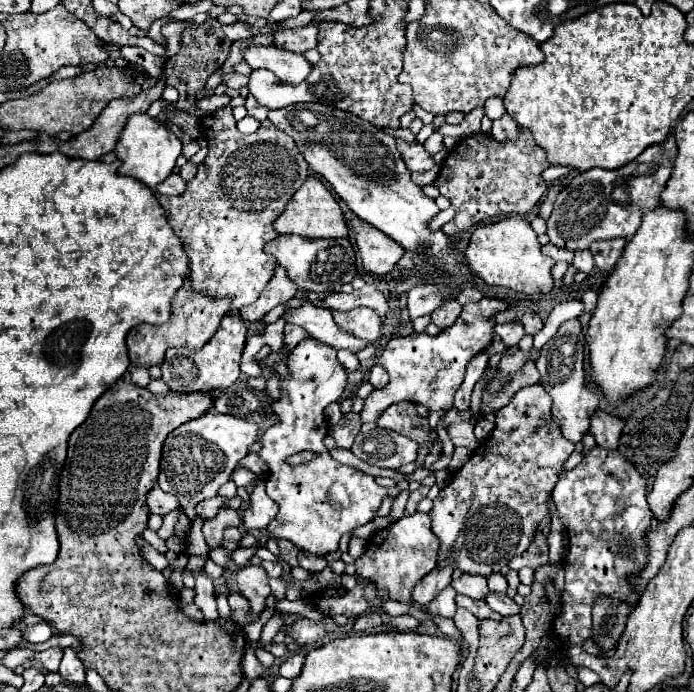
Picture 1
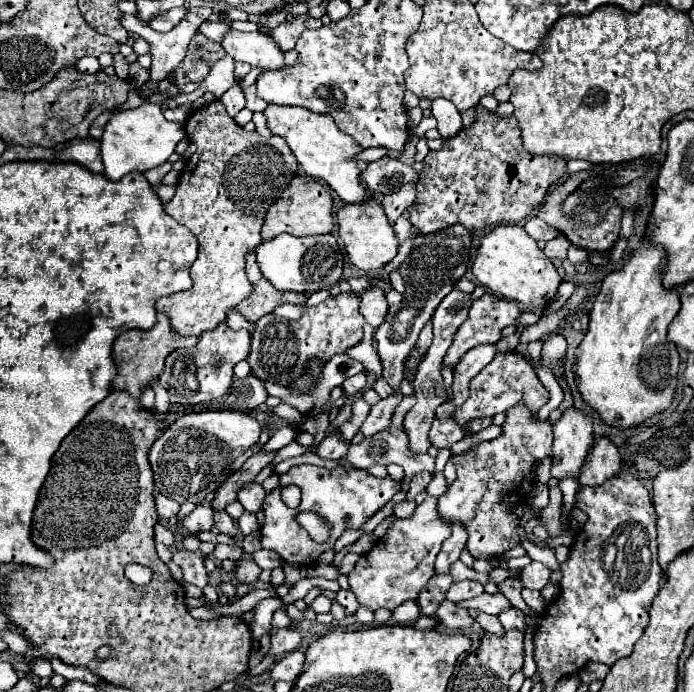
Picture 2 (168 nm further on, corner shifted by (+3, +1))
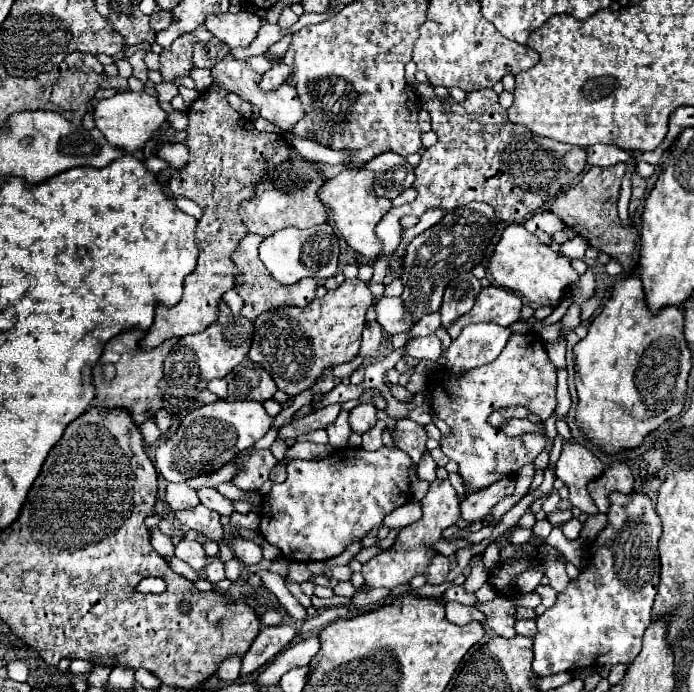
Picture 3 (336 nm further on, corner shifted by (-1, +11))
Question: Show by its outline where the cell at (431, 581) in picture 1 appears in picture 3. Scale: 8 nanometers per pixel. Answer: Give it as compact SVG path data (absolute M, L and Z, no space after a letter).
M508 478L508 480L498 480L496 484L492 484L492 488L484 488L480 492L472 492L468 494L460 508L462 508L462 520L468 522L470 526L474 522L482 522L490 510L506 496L510 496L514 492L514 478Z

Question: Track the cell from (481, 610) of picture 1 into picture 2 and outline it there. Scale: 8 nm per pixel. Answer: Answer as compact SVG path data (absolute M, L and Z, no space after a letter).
M470 610L470 616L480 624L480 628L484 632L490 632L490 634L496 634L496 636L506 634L506 630L502 628L498 616L490 616L490 614L484 614L484 612L478 612L478 610Z

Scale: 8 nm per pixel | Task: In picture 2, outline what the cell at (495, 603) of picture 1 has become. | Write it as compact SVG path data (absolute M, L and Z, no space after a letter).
M510 608L510 610L502 612L498 618L500 618L500 622L502 622L502 626L504 626L506 630L510 630L510 628L514 628L514 630L520 630L520 632L524 632L524 630L526 630L524 612L520 612L518 608Z

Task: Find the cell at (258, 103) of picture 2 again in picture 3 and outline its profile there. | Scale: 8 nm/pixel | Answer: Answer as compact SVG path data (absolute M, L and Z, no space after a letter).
M282 62L282 64L270 68L268 72L264 72L262 78L260 78L260 82L258 82L258 86L260 86L262 90L274 90L274 88L278 88L280 84L284 84L284 80L288 78L288 74L290 74L290 68Z

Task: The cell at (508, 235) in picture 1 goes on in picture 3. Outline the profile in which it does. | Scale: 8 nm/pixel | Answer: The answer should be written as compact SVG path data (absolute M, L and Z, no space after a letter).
M510 224L504 228L502 238L488 260L488 274L492 276L496 286L518 292L534 306L552 306L552 308L558 306L566 290L578 280L578 274L570 266L570 260L554 252L550 246L542 246L540 240L524 228L524 224Z

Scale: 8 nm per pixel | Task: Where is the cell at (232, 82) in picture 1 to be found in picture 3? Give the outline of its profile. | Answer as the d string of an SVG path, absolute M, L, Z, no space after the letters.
M250 56L250 58L246 58L246 62L248 62L250 68L254 68L258 74L264 74L268 68L274 66L270 60L266 60L266 56Z

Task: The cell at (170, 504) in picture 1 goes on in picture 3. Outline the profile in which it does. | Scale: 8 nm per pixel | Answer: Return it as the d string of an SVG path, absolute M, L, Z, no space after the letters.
M168 484L166 486L166 504L170 506L172 512L178 512L178 510L186 510L186 508L200 504L200 500L198 500L196 490L190 488L188 484Z

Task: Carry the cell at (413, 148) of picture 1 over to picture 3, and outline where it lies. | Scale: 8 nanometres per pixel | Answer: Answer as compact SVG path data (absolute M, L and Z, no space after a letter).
M384 152L372 158L368 164L364 164L364 168L374 172L376 194L388 200L394 200L414 182L414 166L410 166L404 156L394 152Z

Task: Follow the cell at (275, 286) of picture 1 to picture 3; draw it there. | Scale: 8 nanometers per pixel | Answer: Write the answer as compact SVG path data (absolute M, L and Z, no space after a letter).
M246 234L240 242L240 246L236 248L232 260L234 264L238 264L238 280L236 280L236 292L242 296L244 300L244 308L240 310L242 316L246 316L248 320L254 320L260 312L266 312L266 310L274 310L274 308L280 308L280 306L308 306L312 300L314 300L314 294L316 294L316 286L318 282L316 280L300 280L300 284L292 284L288 288L284 288L282 284L276 284L276 280L272 280L272 276L268 276L268 270L264 268L264 264L260 264L260 258L258 258L258 246L264 238L260 238L258 234Z

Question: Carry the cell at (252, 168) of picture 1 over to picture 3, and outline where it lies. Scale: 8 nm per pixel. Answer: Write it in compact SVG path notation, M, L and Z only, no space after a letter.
M212 84L208 90L204 90L198 100L190 106L188 110L188 148L190 148L190 160L188 164L170 180L170 192L174 196L184 196L194 200L200 208L202 208L202 218L200 224L196 228L196 244L200 250L198 256L198 266L196 270L186 276L184 282L184 294L182 300L174 306L166 306L166 304L156 304L156 318L152 328L148 330L148 334L142 340L142 348L150 350L158 344L162 344L168 338L174 336L186 336L186 334L196 334L206 330L206 326L210 326L216 318L218 318L218 302L222 298L224 292L236 288L236 276L238 276L238 268L232 262L232 254L238 248L240 240L248 234L248 228L244 226L240 214L238 214L238 204L244 200L250 200L256 196L256 188L262 180L266 180L268 172L272 172L278 164L282 164L284 160L290 158L290 150L292 146L280 136L280 134L268 134L268 132L258 132L252 124L252 120L242 118L226 100L228 92L224 88L220 88L218 84Z

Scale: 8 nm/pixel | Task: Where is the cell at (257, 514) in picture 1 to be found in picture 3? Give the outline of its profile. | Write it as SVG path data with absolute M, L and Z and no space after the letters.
M260 450L246 454L240 460L238 472L232 478L232 484L242 490L260 490L262 484L268 480L270 470L278 464L278 460L272 456L270 450Z

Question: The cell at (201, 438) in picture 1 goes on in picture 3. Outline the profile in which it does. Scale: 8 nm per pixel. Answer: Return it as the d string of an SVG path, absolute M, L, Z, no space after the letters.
M226 402L204 404L192 410L178 426L176 432L164 436L156 446L156 468L168 482L188 482L200 474L212 474L230 462L238 452L250 448L272 426L272 416L266 414L262 404L256 402Z

